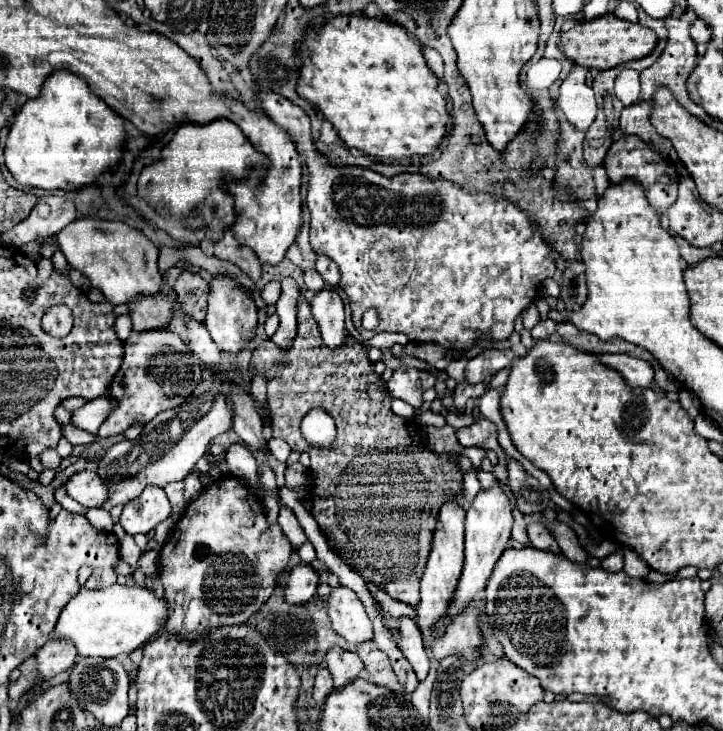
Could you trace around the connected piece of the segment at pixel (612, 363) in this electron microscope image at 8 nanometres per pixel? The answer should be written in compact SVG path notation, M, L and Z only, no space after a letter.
M600 354L600 362L604 362L608 368L616 370L630 386L650 386L654 382L654 370L648 362L624 356L624 354Z

